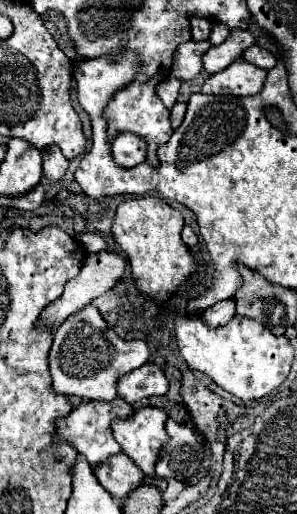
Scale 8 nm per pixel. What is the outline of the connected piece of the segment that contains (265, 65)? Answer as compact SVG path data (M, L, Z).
M252 45L250 49L246 49L244 51L244 59L254 63L254 65L258 65L258 67L262 67L262 69L272 69L278 63L278 59L270 51L266 51L266 49L258 47L258 45Z

